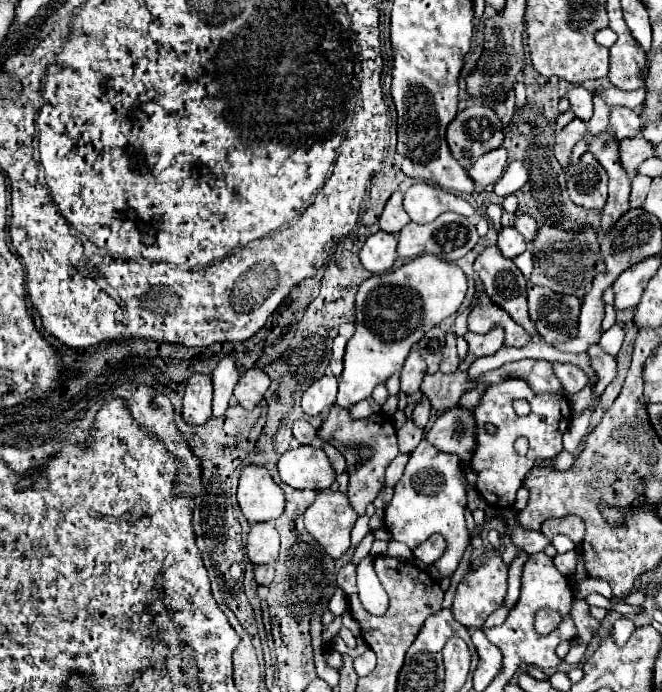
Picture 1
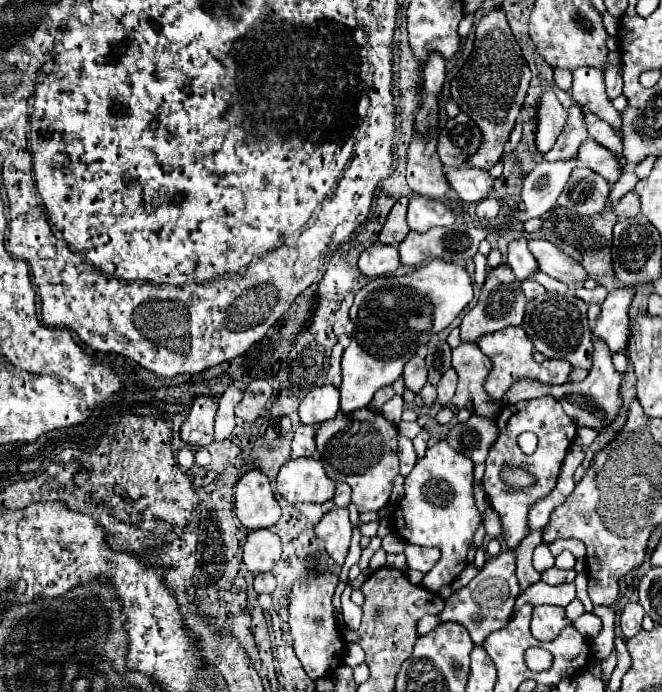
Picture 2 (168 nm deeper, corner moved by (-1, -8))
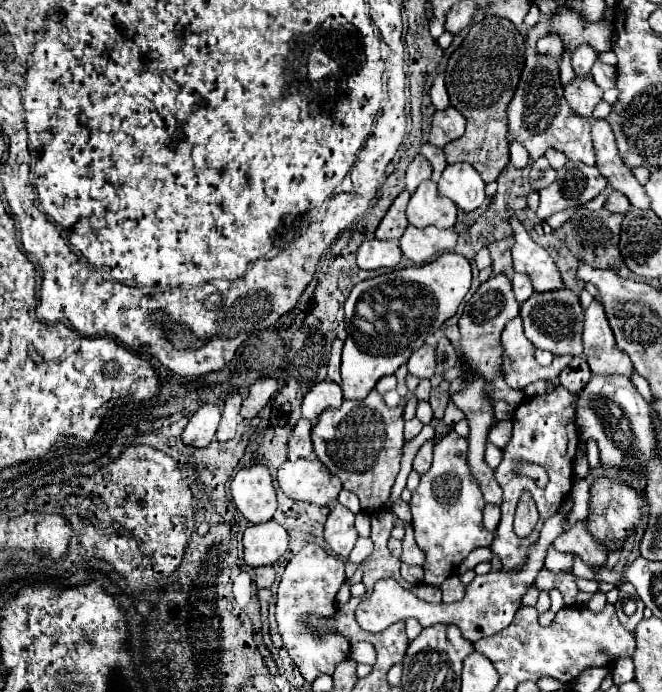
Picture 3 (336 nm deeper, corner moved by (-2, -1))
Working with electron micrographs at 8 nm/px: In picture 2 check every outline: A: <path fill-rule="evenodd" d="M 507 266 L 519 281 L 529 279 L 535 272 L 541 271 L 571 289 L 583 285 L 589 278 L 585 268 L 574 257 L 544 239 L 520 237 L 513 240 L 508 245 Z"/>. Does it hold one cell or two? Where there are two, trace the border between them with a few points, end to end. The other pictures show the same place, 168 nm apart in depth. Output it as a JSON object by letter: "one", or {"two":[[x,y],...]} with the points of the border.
{"A":{"two":[[527,239],[527,248],[537,261],[540,270]]}}

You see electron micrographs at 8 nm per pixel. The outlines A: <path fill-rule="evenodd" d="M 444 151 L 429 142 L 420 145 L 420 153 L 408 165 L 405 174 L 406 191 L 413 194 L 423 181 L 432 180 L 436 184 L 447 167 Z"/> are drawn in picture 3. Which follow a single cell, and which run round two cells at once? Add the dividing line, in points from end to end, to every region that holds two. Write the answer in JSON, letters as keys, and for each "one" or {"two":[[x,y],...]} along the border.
{"A":{"two":[[419,153],[431,165],[431,179]]}}

